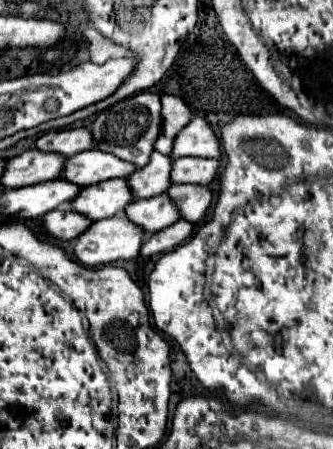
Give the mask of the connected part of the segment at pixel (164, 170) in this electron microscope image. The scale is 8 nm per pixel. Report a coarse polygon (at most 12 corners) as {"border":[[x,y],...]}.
{"border":[[153,152],[147,166],[125,178],[133,198],[171,186],[169,156]]}

